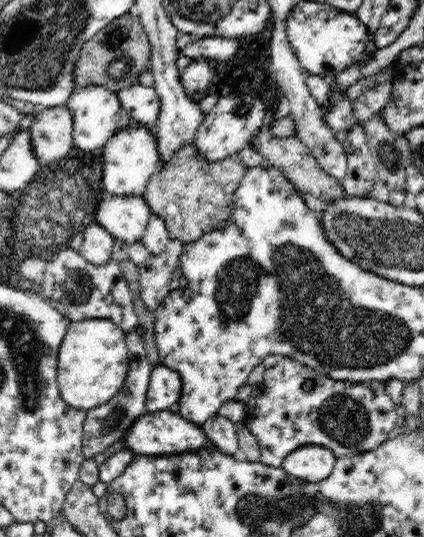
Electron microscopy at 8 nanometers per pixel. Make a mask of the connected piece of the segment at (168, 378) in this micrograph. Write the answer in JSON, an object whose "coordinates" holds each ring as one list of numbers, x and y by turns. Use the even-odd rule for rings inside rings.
{"coordinates":[[161,363,154,366,149,376,145,408,147,413,169,410,179,402,181,395,181,376]]}

